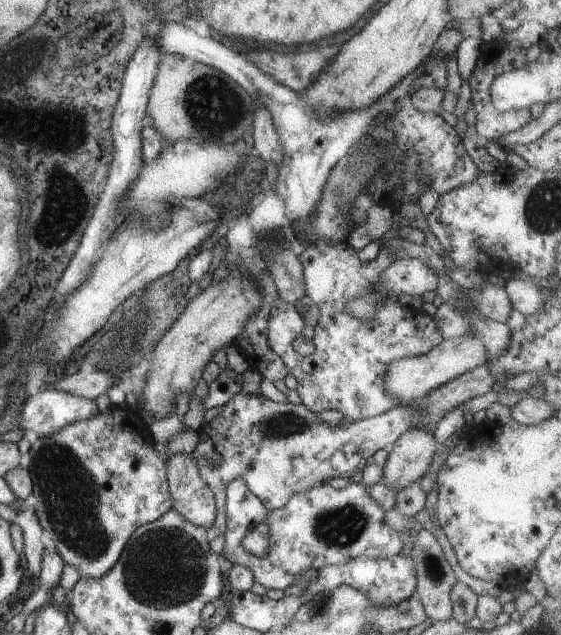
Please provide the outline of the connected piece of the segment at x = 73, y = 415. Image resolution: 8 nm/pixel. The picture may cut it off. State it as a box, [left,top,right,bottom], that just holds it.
[19,389,98,438]

